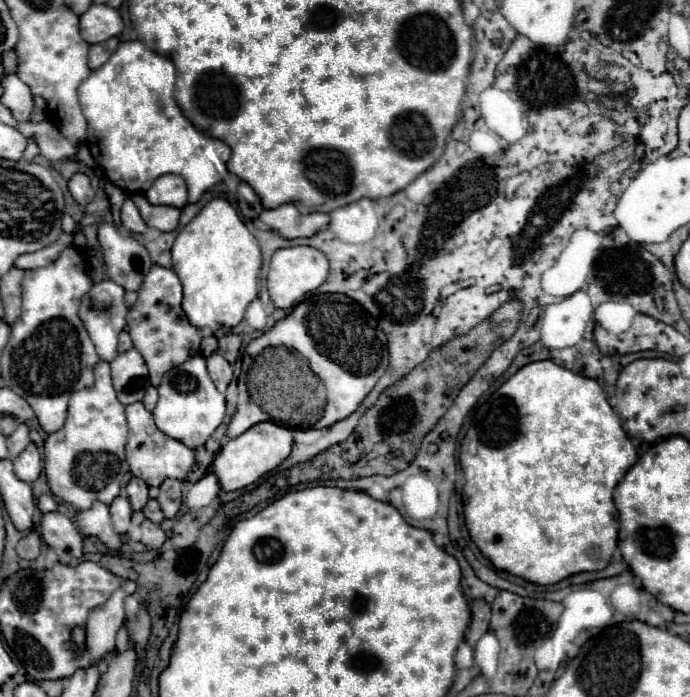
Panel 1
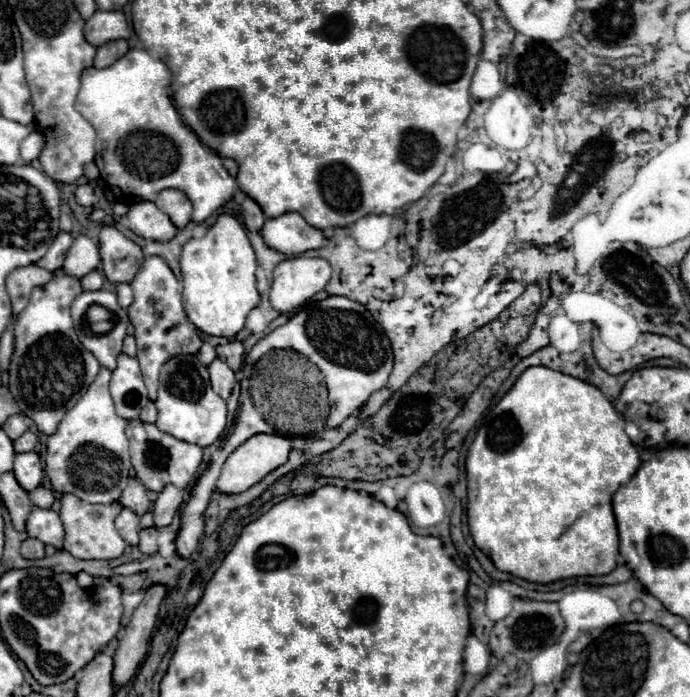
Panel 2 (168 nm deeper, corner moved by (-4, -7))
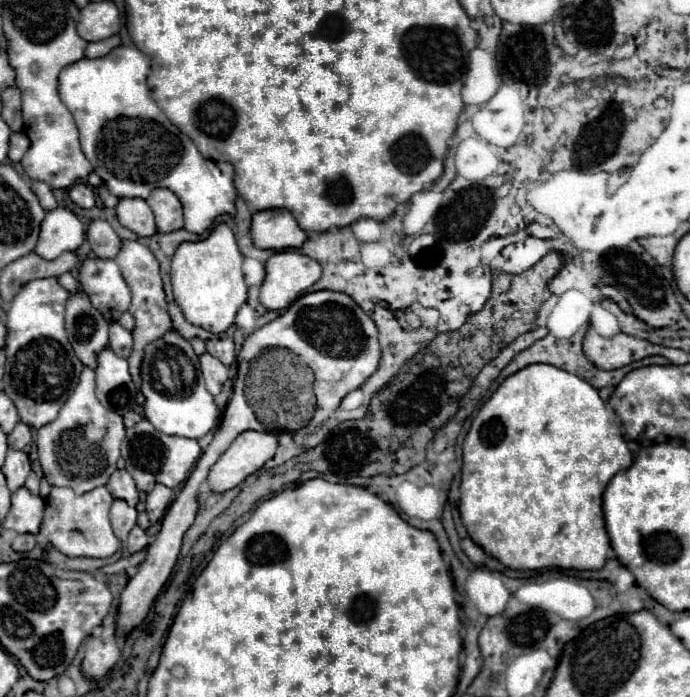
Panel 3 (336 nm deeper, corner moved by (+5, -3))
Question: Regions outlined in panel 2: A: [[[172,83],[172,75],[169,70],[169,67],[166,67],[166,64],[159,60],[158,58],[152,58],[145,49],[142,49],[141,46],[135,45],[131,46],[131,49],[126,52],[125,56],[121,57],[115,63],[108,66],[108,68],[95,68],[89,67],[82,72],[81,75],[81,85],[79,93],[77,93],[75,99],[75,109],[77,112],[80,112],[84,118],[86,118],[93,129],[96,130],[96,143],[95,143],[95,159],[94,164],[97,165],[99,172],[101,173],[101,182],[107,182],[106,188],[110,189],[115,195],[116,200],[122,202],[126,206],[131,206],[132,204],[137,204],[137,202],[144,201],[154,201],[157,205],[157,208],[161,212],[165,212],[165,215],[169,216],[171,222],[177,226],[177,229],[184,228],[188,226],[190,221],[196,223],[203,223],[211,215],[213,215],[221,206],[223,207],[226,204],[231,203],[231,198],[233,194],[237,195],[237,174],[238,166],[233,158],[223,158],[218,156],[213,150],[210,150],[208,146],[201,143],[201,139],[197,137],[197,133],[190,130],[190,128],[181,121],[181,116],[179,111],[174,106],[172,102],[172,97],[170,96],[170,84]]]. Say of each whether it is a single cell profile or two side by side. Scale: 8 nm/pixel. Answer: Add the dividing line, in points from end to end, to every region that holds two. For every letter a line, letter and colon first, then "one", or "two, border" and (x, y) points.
A: two, border (154, 200), (164, 188), (177, 187), (190, 201), (192, 220)

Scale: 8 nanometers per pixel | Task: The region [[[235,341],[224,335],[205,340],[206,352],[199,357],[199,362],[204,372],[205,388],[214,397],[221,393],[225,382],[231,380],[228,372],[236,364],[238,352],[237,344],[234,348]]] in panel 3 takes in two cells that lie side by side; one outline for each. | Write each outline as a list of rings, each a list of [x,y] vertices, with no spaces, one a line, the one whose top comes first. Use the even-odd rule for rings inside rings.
[[[224,335],[218,336],[217,339],[208,339],[206,342],[206,352],[214,358],[218,358],[224,366],[232,368],[237,361],[238,346],[234,348],[234,338],[226,337]]]
[[[208,352],[199,357],[199,362],[201,371],[204,372],[205,388],[216,397],[221,393],[225,382],[231,380],[231,375],[228,376],[231,368],[224,366],[218,358],[214,358]]]

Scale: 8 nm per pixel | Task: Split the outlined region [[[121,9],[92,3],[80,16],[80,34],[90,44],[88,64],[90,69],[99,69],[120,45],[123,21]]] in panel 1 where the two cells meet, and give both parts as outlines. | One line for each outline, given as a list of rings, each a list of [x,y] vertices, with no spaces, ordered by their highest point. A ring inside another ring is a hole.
[[[92,3],[80,16],[81,37],[90,45],[107,41],[110,37],[121,37],[123,21],[119,12],[121,9]]]
[[[110,37],[107,41],[102,41],[90,45],[88,54],[88,64],[90,69],[99,69],[101,65],[107,62],[111,54],[117,50],[120,45],[121,37]]]

